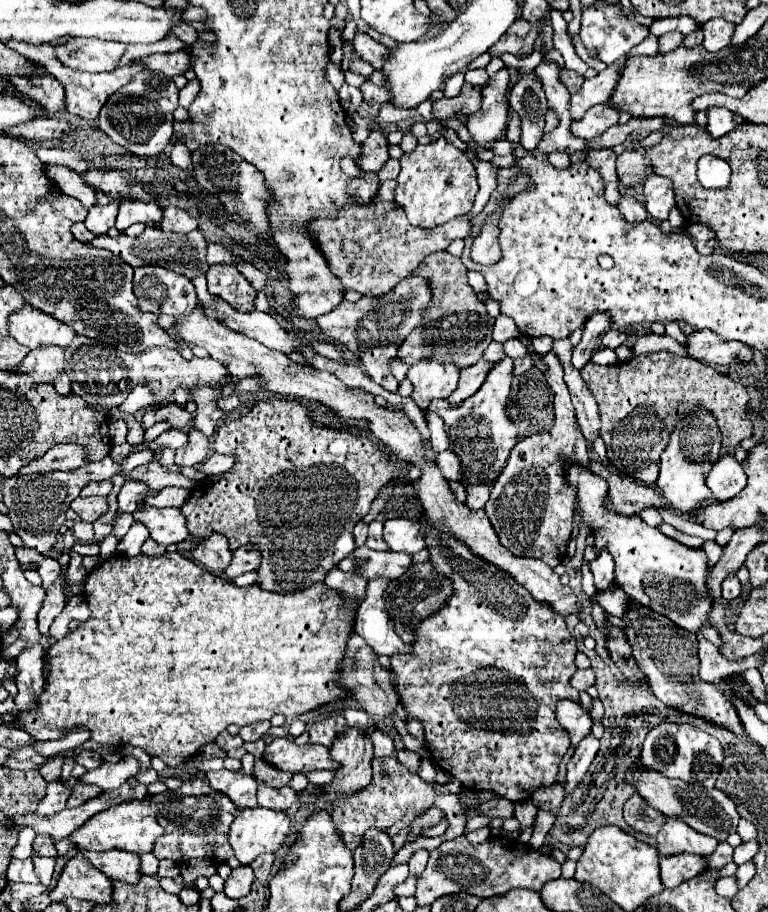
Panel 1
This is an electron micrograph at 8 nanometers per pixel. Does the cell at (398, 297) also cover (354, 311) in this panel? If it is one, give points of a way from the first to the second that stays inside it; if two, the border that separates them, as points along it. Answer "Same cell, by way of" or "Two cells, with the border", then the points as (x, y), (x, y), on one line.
Same cell, by way of (364, 309)

